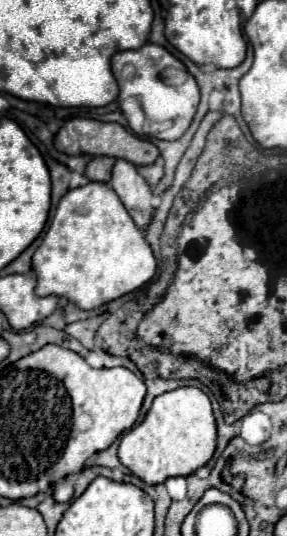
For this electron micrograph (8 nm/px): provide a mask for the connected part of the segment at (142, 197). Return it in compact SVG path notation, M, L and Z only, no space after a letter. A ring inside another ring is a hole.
M117 160L117 164L113 166L111 188L121 198L135 226L145 230L153 220L153 194L151 186L139 176L137 168L127 160Z

